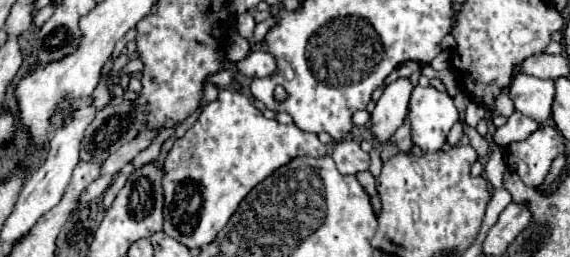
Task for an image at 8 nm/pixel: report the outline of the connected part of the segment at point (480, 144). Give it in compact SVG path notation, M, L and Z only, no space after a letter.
M462 123L462 127L464 127L464 133L466 133L468 139L470 139L470 145L476 149L476 153L478 153L480 157L486 157L488 151L490 151L490 143L488 143L488 139L484 139L474 127L468 127L466 123Z

